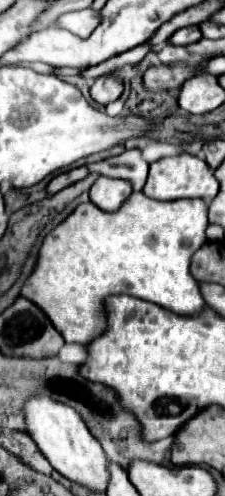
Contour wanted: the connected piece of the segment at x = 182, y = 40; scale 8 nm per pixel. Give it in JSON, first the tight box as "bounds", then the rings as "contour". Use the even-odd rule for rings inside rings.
{"bounds":[169,26,201,46],"contour":[[[187,26],[187,28],[181,28],[177,30],[169,42],[173,46],[187,46],[187,44],[195,44],[197,40],[201,40],[201,32],[199,32],[199,26]]]}

